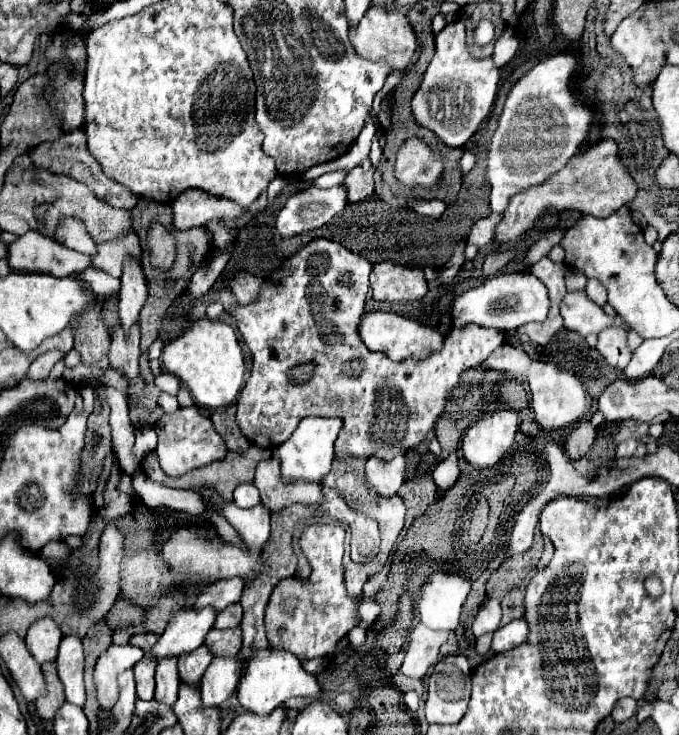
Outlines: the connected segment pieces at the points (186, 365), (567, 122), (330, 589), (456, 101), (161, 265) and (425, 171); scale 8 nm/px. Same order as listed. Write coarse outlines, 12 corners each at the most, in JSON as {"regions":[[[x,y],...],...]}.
{"regions":[[[199,320],[163,348],[167,372],[213,410],[245,378],[237,334]],[[573,54],[509,90],[485,160],[491,212],[561,170],[593,110]],[[341,524],[301,534],[309,578],[267,604],[273,648],[321,658],[359,626]],[[447,24],[413,94],[417,126],[461,148],[499,84],[465,26]],[[161,224],[149,228],[149,250],[155,268],[171,268],[176,242]],[[421,140],[397,152],[395,176],[435,186],[443,164]]]}

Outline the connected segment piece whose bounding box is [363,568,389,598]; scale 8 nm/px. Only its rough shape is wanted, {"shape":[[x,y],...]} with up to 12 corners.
{"shape":[[389,568],[365,582],[363,598],[373,598],[377,590],[383,586]]}

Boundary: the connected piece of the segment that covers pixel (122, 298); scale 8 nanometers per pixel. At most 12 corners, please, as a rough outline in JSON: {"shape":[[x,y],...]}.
{"shape":[[137,260],[121,276],[119,318],[125,334],[147,302],[147,282]]}

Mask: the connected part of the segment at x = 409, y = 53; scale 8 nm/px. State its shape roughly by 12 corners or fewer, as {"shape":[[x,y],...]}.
{"shape":[[369,8],[349,40],[361,58],[393,72],[417,48],[405,14]]}

